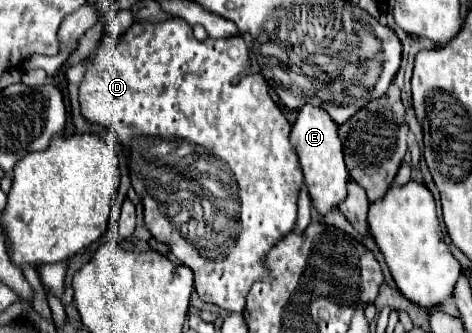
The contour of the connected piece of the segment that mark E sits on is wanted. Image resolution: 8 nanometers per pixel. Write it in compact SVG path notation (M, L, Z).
M304 105L298 113L296 123L292 125L290 143L298 155L298 163L304 173L304 183L310 193L310 201L314 209L320 215L326 215L330 209L338 207L346 197L346 185L348 185L348 169L344 165L342 157L342 143L338 139L338 127L334 121L330 121L330 115L324 113L324 109Z

